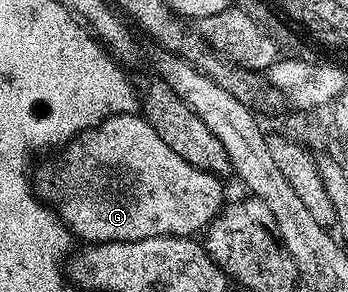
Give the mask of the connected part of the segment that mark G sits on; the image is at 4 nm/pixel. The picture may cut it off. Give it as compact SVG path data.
M140 113L111 115L97 127L81 131L63 148L68 167L60 167L53 175L35 180L41 200L47 201L77 240L94 243L129 243L159 235L195 236L220 214L225 206L224 187L217 176L187 163L154 133Z

